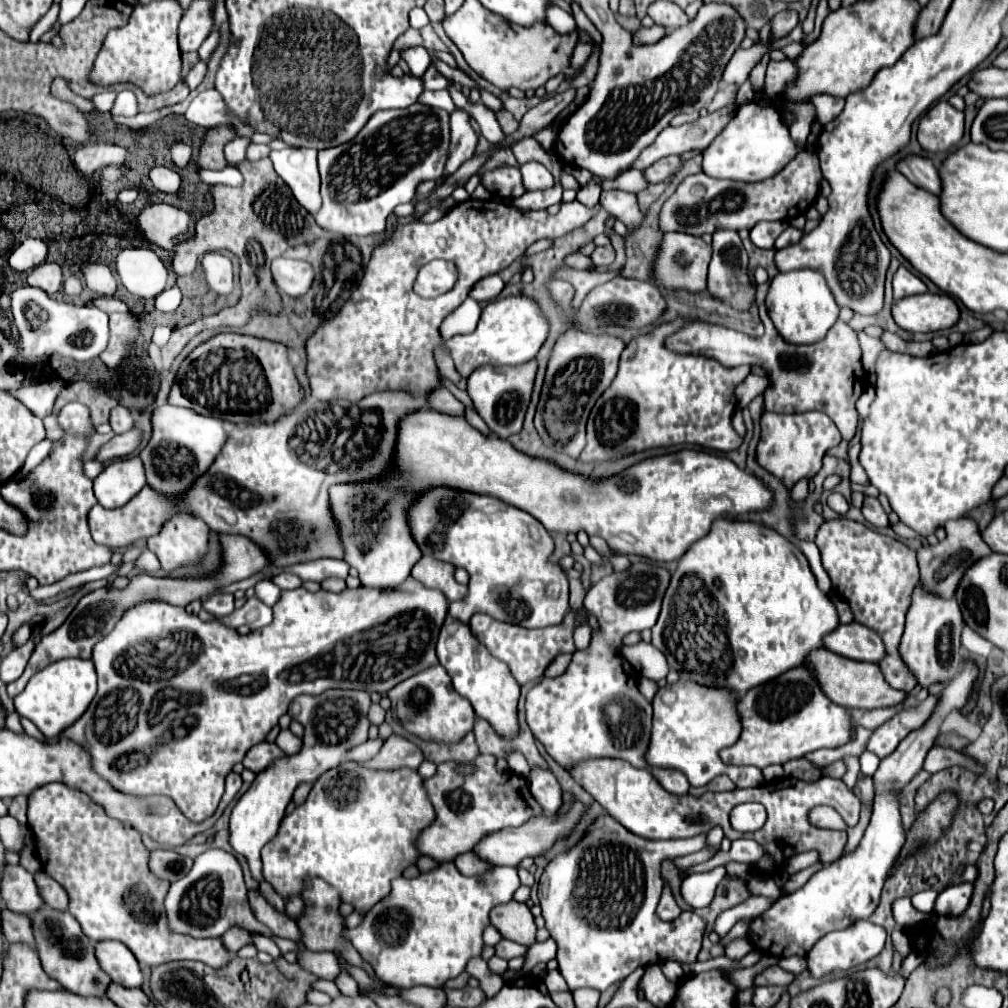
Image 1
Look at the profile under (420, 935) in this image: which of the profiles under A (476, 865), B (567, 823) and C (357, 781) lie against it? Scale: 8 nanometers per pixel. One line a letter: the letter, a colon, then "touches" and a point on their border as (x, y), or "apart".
A: touches (467, 874)
B: touches (505, 865)
C: touches (385, 896)

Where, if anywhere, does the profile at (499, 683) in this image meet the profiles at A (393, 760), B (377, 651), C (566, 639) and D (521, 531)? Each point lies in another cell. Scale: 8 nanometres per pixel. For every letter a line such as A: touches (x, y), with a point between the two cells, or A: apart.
A: apart
B: touches (437, 640)
C: touches (492, 655)
D: touches (457, 619)

